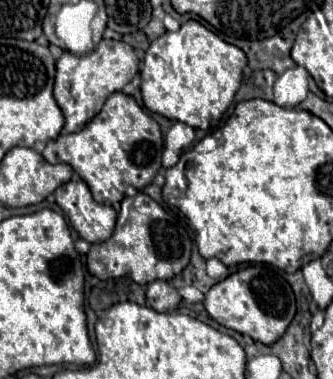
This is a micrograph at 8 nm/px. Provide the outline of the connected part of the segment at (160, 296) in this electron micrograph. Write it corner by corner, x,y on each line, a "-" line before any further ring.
156,280
146,288
146,304
156,312
174,312
180,304
180,294
168,282

